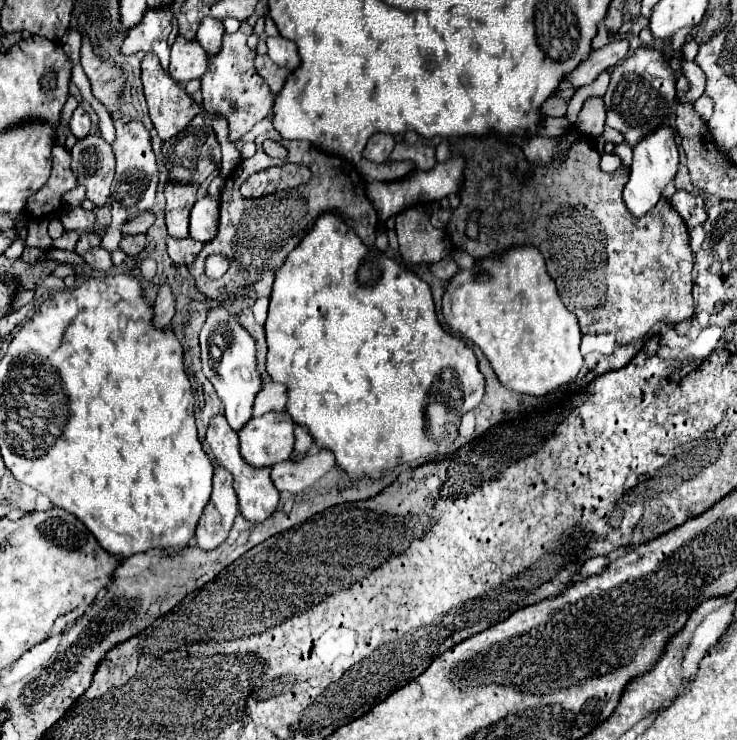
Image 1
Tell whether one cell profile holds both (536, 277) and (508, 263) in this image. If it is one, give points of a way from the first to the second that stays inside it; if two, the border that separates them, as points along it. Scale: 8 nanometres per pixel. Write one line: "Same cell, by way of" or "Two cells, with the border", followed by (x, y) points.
Same cell, by way of (525, 261)

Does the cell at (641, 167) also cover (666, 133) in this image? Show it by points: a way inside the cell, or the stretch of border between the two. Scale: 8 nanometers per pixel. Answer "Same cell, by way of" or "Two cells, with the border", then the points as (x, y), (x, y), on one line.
Same cell, by way of (653, 171), (660, 146)

